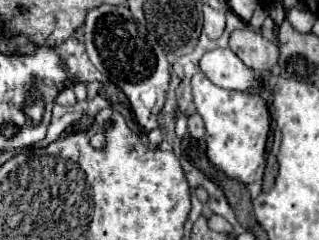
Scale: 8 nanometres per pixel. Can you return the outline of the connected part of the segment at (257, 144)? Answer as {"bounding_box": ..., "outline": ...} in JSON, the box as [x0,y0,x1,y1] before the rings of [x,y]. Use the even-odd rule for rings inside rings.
{"bounding_box":[192,73,270,183],"outline":[[[204,73],[192,77],[194,107],[206,123],[206,153],[222,173],[242,183],[260,181],[266,167],[266,141],[270,133],[270,113],[262,97],[216,87]]]}

